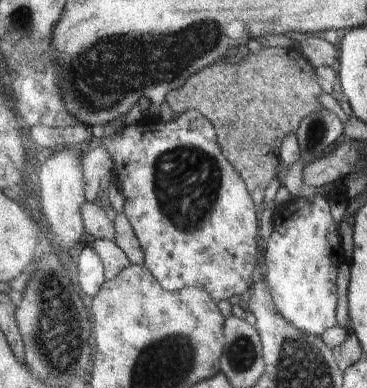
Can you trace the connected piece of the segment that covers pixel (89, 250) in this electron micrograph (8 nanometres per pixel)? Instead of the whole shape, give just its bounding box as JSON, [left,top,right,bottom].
[76,246,107,300]

